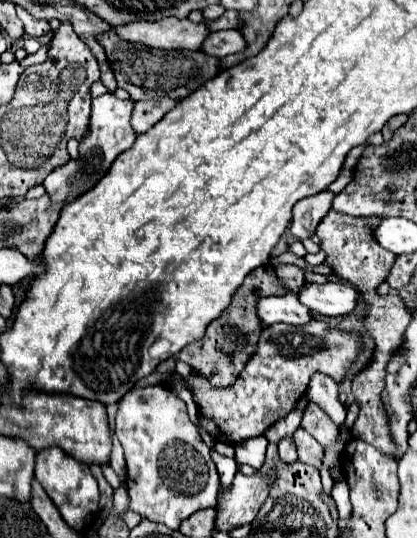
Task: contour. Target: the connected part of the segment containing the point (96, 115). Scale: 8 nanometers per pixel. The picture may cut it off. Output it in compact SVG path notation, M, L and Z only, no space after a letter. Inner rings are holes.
M105 93L105 95L93 99L89 133L79 145L79 159L77 161L69 161L67 165L53 169L47 175L47 179L43 181L43 185L45 185L47 193L51 195L51 199L65 201L65 203L77 199L79 193L89 191L107 173L107 169L117 159L117 155L127 151L135 143L137 133L131 127L133 107L135 107L133 99L125 99L123 101L123 99L117 99L113 93Z

